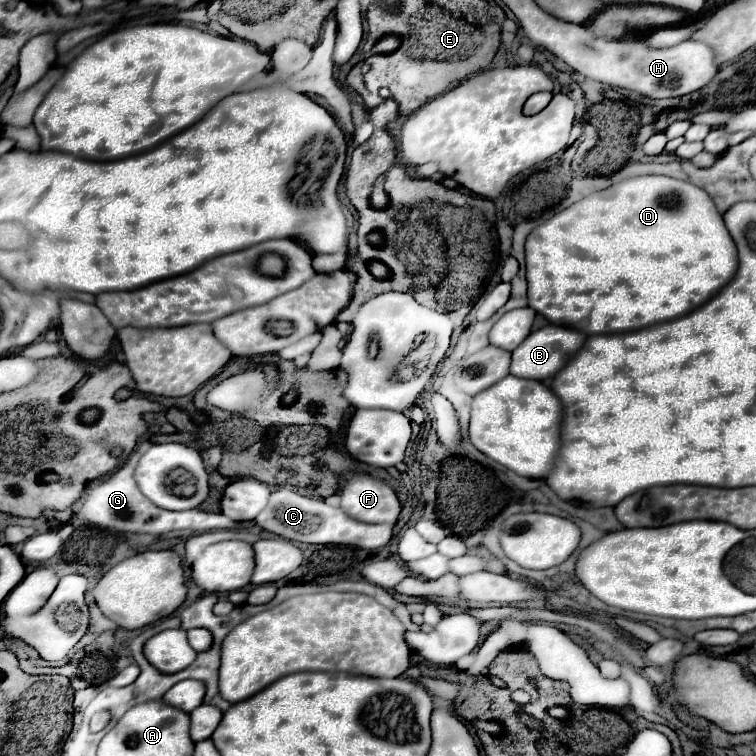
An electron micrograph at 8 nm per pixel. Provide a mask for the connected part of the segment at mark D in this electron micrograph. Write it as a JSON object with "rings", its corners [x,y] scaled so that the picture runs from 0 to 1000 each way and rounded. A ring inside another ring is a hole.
{"rings":[[[840,233],[803,251],[784,254],[713,296],[697,312],[694,347],[700,407],[721,418],[729,429],[763,434],[774,442],[806,442],[848,437],[925,407],[972,365],[975,331],[954,283],[933,251],[885,233]],[[940,315],[956,315],[956,357],[909,357],[909,331],[935,331]],[[819,339],[835,349],[819,349]]]}

